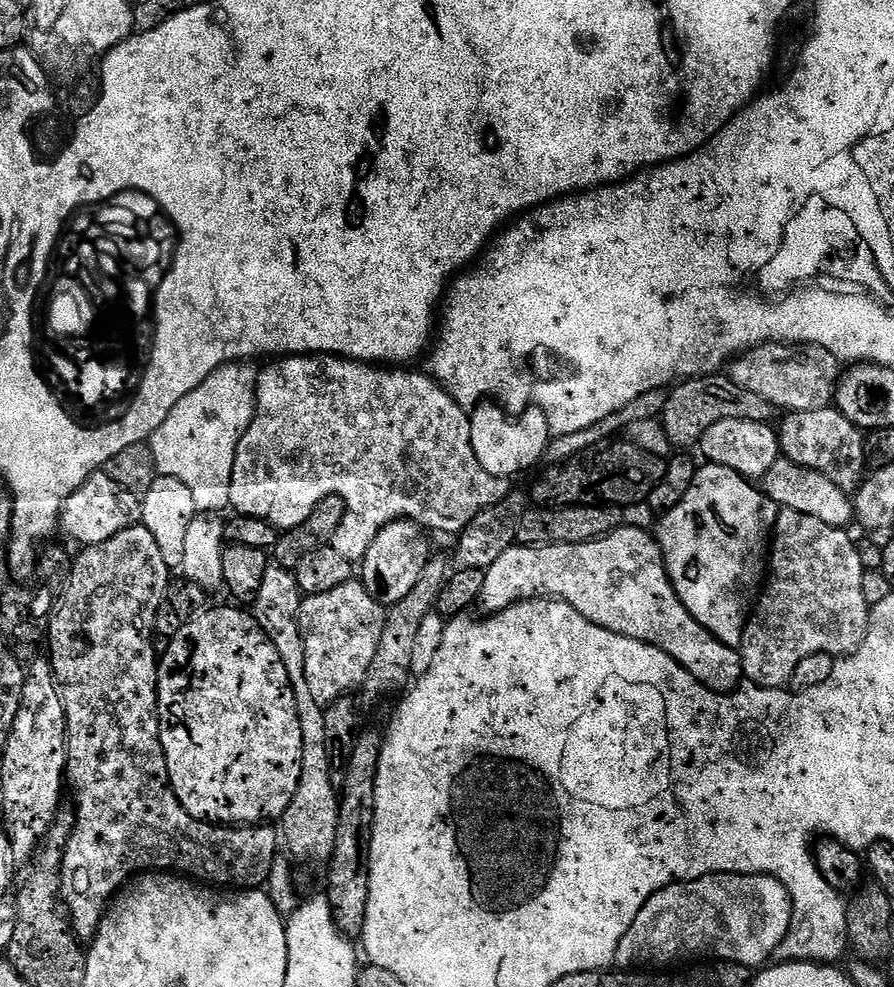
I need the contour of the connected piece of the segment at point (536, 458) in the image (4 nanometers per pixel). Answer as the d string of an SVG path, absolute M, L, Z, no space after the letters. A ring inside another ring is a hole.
M481 402L471 409L468 425L472 452L476 456L478 468L492 476L513 478L519 472L532 468L545 459L550 441L548 423L540 408L529 407L520 417L507 416L502 422L505 409L496 402Z

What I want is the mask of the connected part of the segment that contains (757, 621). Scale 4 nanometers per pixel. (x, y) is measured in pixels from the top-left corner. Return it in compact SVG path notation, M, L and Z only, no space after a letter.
M793 508L783 509L776 520L776 533L770 536L770 551L766 556L766 583L744 621L744 633L738 646L740 666L746 666L743 679L754 678L754 686L762 682L762 688L780 688L787 685L794 674L794 666L802 658L830 656L843 658L849 655L864 637L864 629L870 611L869 601L864 601L864 564L856 553L850 537L839 527L822 522L813 516L802 514Z

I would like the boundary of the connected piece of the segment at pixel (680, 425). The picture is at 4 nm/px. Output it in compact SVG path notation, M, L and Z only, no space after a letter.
M689 378L677 383L671 389L668 401L663 401L663 411L660 413L659 423L664 423L664 432L672 444L677 444L677 449L688 450L695 445L703 432L710 430L712 424L723 420L758 420L767 421L770 405L758 399L754 394L744 392L736 387L731 379L712 380L716 378Z

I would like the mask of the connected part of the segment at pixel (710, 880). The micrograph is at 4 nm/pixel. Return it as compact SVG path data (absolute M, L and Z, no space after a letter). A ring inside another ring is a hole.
M735 874L703 876L697 880L687 880L684 884L671 884L669 888L664 888L658 894L651 896L646 902L646 906L642 906L642 910L638 910L638 918L634 918L634 922L630 922L630 930L626 930L626 934L622 934L622 938L618 942L614 964L618 969L622 964L632 964L632 960L668 960L668 956L688 956L688 952L720 952L720 962L741 964L743 968L756 970L767 965L771 961L768 959L775 954L776 947L784 939L789 939L791 927L792 900L788 896L788 891L772 876L737 876Z

